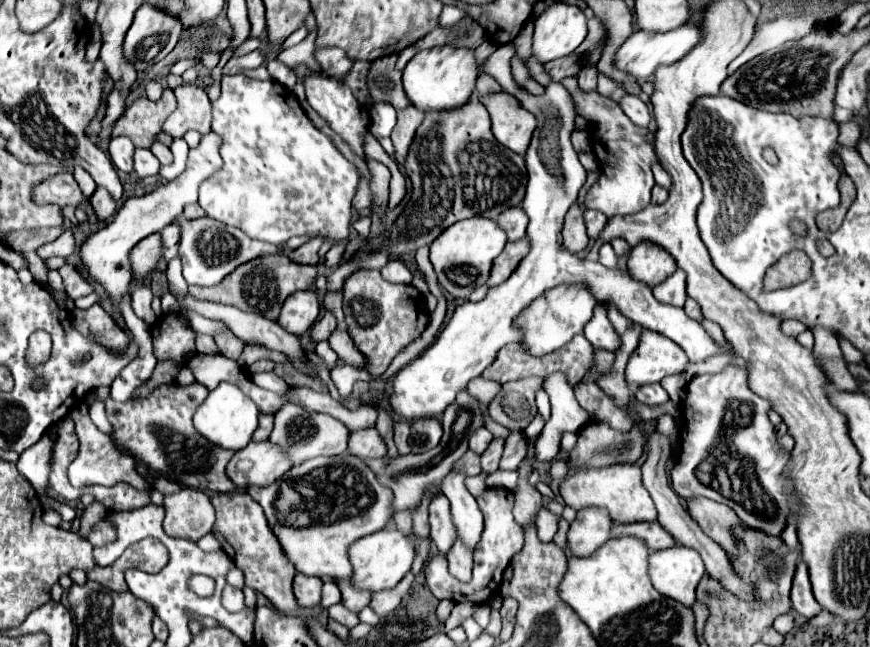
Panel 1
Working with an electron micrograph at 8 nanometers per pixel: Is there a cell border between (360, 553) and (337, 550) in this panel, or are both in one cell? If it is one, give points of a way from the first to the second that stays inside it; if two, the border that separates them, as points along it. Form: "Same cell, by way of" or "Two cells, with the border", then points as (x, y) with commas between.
Two cells, with the border (374, 593), (373, 591), (356, 587), (352, 583), (352, 564), (348, 555), (348, 549), (359, 538), (364, 538), (391, 526)

